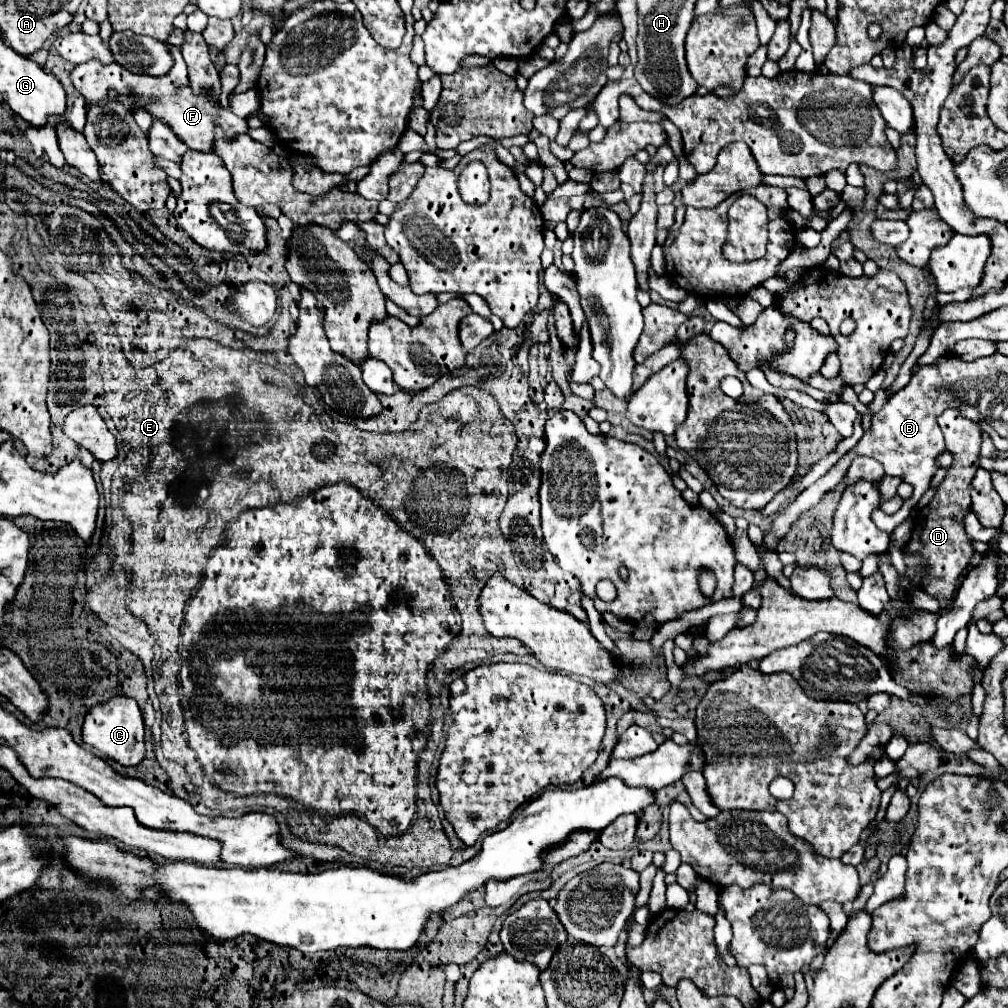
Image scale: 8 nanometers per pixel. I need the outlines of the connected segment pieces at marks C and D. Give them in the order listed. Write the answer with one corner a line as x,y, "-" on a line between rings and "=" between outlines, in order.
119,694
93,706
85,716
83,742
101,750
107,758
119,762
121,766
137,766
145,758
145,724
137,702
=
949,408
937,418
939,428
945,436
945,448
953,454
953,464
949,466
943,482
936,488
936,493
925,508
919,510
914,522
913,536
909,544
905,546
911,554
921,556
925,562
929,562
931,570
923,580
923,590
931,596
935,596
943,608
947,608
961,584
963,572
969,566
971,556
975,554
973,540
967,536
963,528
963,516
965,512
971,512
971,496
969,496
969,484
979,468
979,456
981,456
981,428
979,422
967,420
961,410

